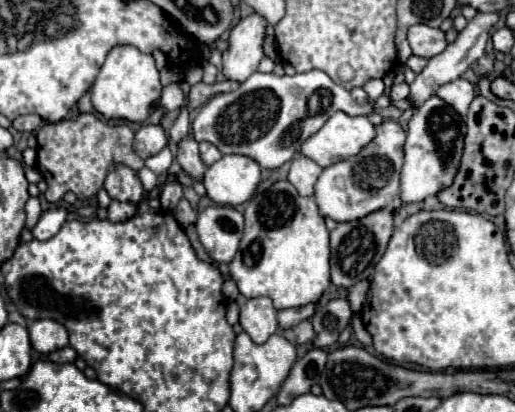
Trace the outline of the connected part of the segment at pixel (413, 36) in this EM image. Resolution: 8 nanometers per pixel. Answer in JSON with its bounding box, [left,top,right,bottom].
[407,25,447,57]

